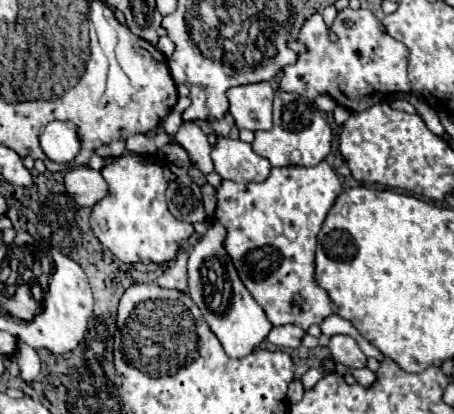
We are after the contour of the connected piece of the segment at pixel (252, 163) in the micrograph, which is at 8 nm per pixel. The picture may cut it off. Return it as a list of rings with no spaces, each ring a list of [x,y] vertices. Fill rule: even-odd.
[[[222,138],[212,146],[212,160],[214,170],[224,180],[234,182],[264,182],[270,172],[270,162],[258,156],[250,144],[242,140]]]

